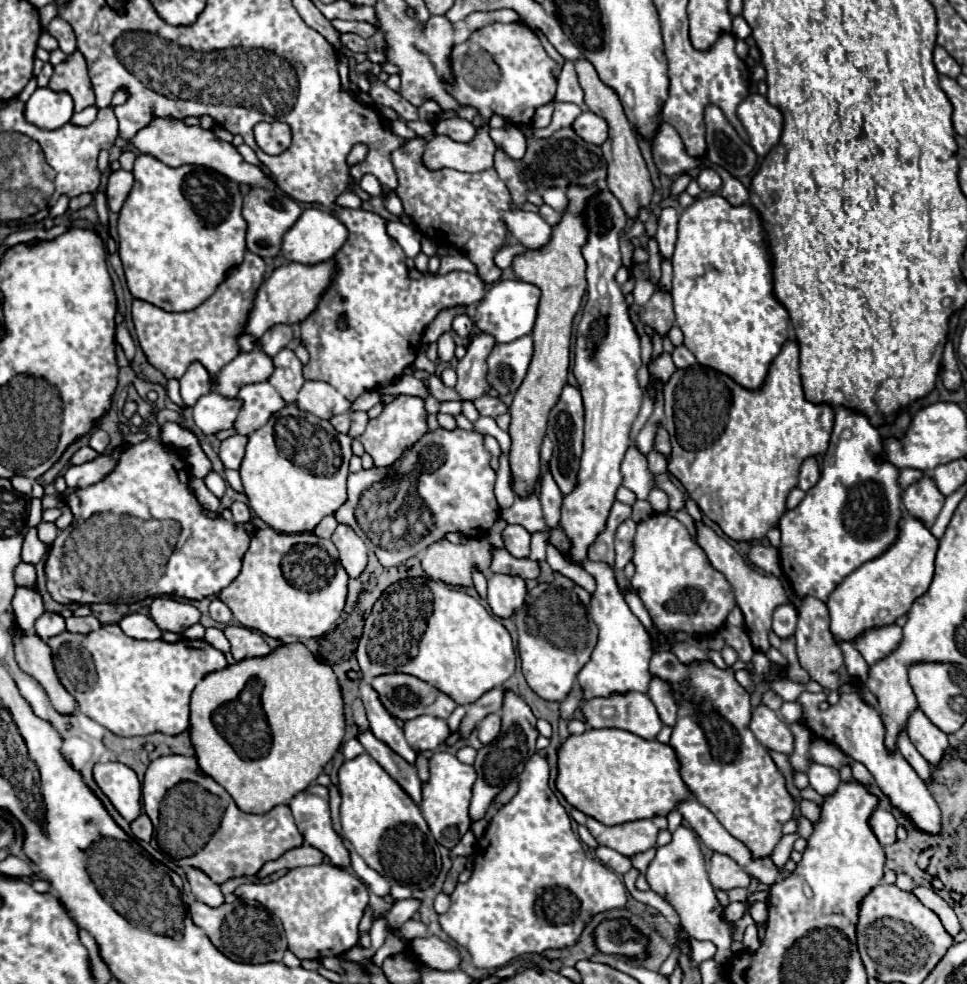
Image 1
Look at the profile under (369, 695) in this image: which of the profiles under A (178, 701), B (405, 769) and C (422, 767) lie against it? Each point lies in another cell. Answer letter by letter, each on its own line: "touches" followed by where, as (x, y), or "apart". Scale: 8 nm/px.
A: apart
B: touches (391, 748)
C: touches (416, 759)

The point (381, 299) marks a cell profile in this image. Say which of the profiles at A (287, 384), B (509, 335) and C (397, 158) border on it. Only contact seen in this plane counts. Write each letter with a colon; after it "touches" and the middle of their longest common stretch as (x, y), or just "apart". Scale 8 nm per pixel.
A: touches (303, 374)
B: touches (481, 300)
C: touches (480, 279)

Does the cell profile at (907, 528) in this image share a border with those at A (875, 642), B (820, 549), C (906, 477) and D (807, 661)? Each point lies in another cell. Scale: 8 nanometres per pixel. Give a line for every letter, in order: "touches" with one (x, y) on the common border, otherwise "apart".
A: touches (871, 628)
B: touches (870, 559)
C: apart
D: touches (829, 623)

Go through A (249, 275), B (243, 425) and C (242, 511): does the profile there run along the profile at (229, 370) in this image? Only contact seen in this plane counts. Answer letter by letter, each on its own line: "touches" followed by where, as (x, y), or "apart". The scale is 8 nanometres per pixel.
A: touches (225, 364)
B: touches (249, 384)
C: apart

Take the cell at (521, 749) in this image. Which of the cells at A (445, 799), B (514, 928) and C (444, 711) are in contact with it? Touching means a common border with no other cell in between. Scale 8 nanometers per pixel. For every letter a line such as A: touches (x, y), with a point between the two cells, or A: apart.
A: touches (471, 794)
B: touches (524, 765)
C: apart

